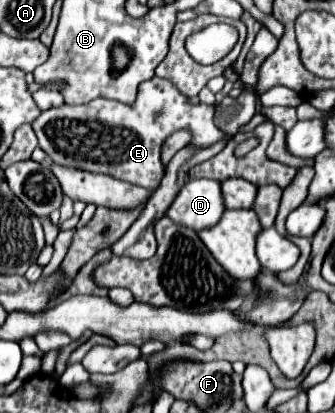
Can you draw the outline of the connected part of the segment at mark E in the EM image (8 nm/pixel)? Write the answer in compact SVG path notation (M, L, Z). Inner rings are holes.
M159 77L141 83L137 99L131 105L113 99L93 99L85 105L61 105L47 109L37 121L33 121L39 147L53 159L53 163L89 173L103 173L141 185L149 191L159 189L165 175L165 165L161 161L165 139L181 129L193 133L195 149L231 139L231 135L213 123L213 107L203 103L189 105L185 95Z

